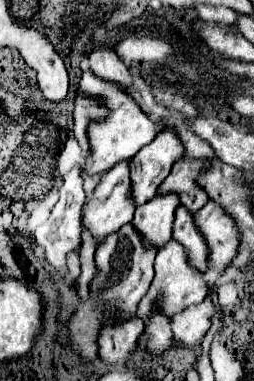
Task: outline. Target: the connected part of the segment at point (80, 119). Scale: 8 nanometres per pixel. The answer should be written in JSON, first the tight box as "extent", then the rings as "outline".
{"extent":[75,95,103,159],"outline":[[[83,95],[75,97],[75,137],[83,149],[83,159],[91,155],[91,145],[87,143],[87,123],[91,123],[91,119],[99,119],[99,115],[103,115],[103,107],[87,107],[87,103],[83,103]]]}

